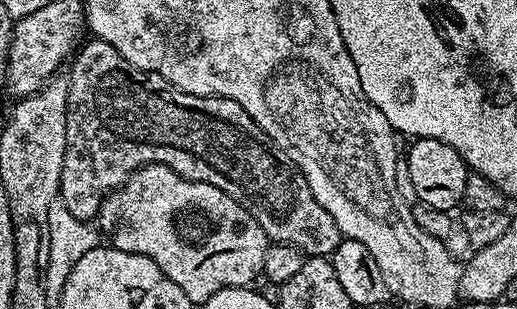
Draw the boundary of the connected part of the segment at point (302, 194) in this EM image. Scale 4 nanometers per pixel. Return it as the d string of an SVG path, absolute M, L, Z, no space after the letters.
M95 38L89 39L71 57L66 75L66 154L62 158L58 200L66 206L66 210L70 210L70 214L74 214L74 218L95 221L99 217L100 203L104 197L121 188L138 166L161 164L174 170L182 178L206 182L230 194L230 198L240 203L255 218L258 226L262 226L269 241L294 246L305 257L328 258L339 246L342 237L334 218L330 218L330 214L322 210L322 206L318 206L314 194L310 194L310 186L299 171L291 167L283 168L260 145L261 137L254 131L250 114L246 114L246 110L242 110L238 102L230 98L186 94L158 74L143 72L133 64L128 64L126 58L122 58L122 54L114 50L114 46Z

